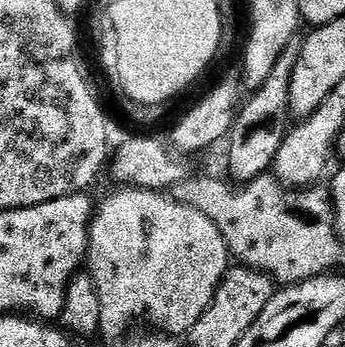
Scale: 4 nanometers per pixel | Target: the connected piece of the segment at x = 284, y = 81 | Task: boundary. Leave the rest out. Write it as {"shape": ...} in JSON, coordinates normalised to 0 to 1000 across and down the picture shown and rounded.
{"shape":[[[843,127],[800,173],[788,207],[777,207],[777,231],[754,242],[733,262],[725,285],[693,303],[678,334],[678,366],[667,372],[661,412],[667,409],[667,447],[655,467],[667,476],[664,510],[681,527],[710,530],[742,519],[791,481],[800,438],[812,432],[817,401],[829,395],[835,372],[835,308],[841,300],[841,242],[846,207],[864,170],[867,135]]]}

